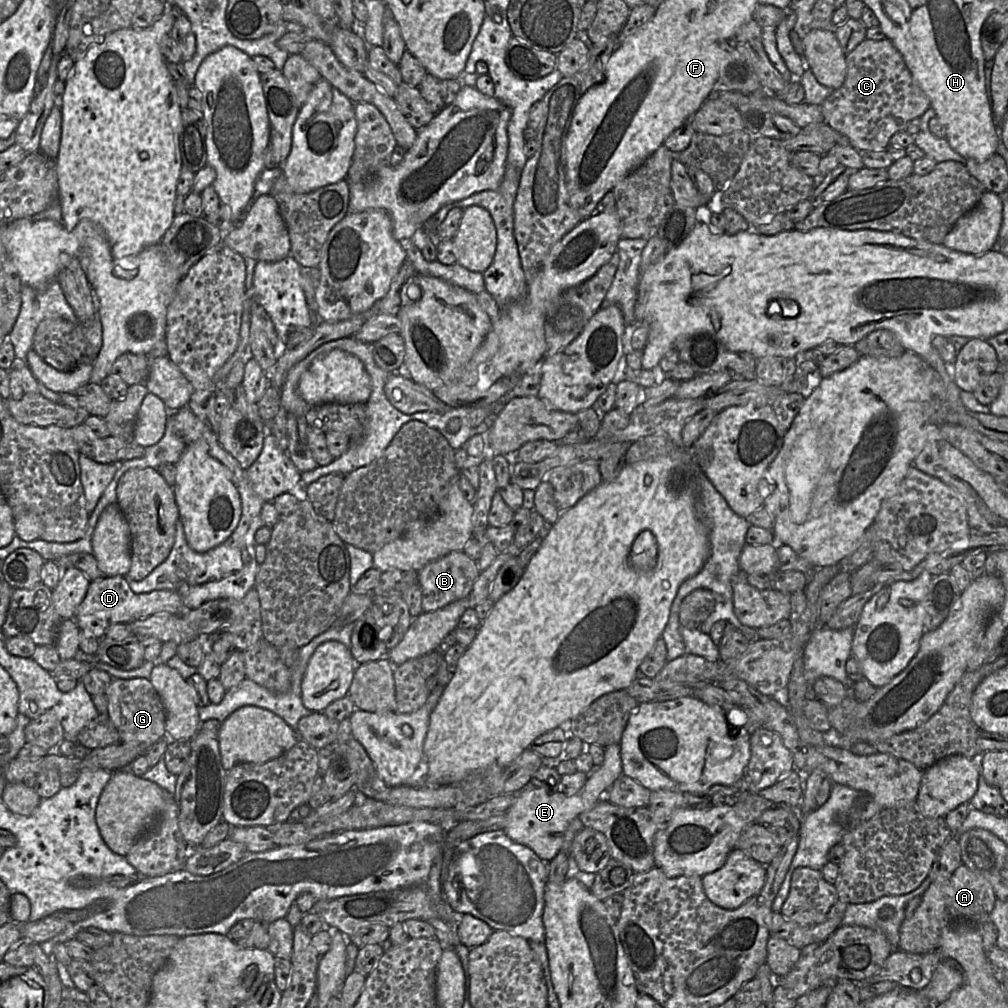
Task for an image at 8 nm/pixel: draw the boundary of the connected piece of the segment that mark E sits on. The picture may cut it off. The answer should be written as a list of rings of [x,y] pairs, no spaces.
[[[612,744],[605,747],[604,762],[589,773],[585,785],[575,795],[567,796],[559,791],[536,788],[532,783],[527,783],[515,795],[514,803],[506,811],[508,823],[504,831],[513,841],[531,848],[542,861],[550,862],[561,850],[565,831],[571,821],[602,800],[607,789],[621,775],[621,747],[620,744]]]

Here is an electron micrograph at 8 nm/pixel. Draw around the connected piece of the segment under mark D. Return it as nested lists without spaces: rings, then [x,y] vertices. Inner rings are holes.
[[[102,576],[90,581],[85,598],[79,605],[74,617],[79,629],[86,636],[96,639],[104,637],[106,630],[116,623],[131,623],[154,614],[183,614],[184,607],[179,594],[172,590],[155,590],[149,593],[136,594],[124,576]]]

